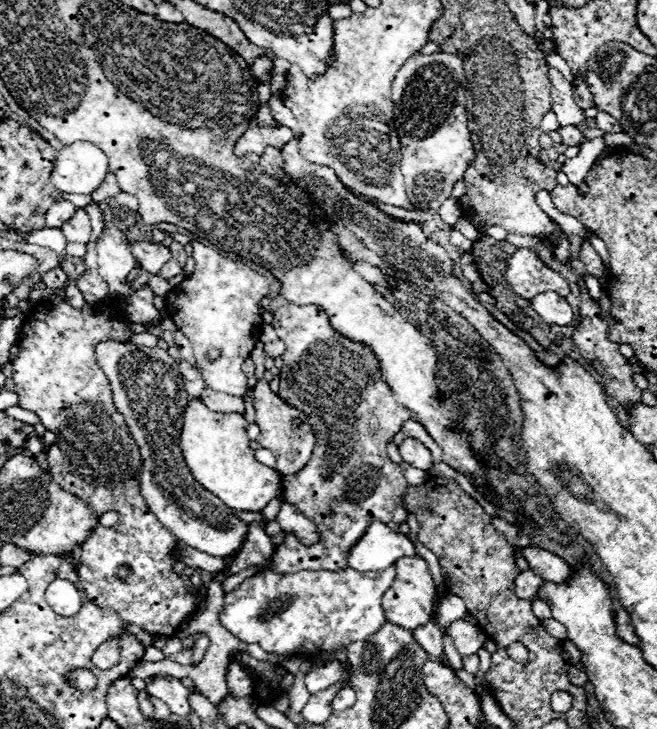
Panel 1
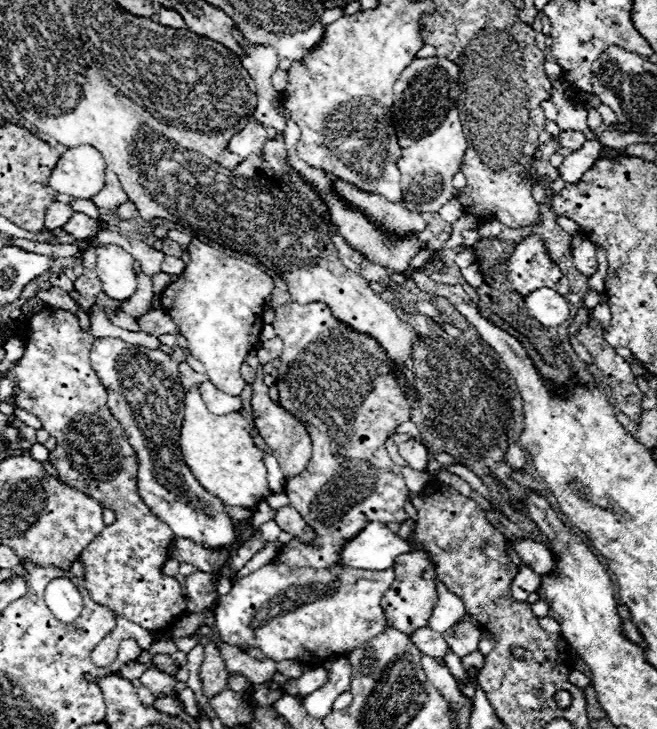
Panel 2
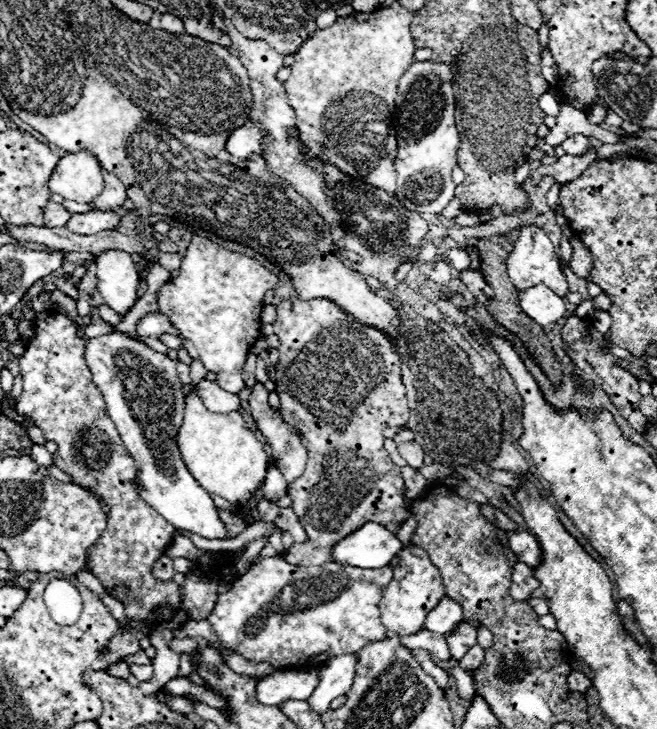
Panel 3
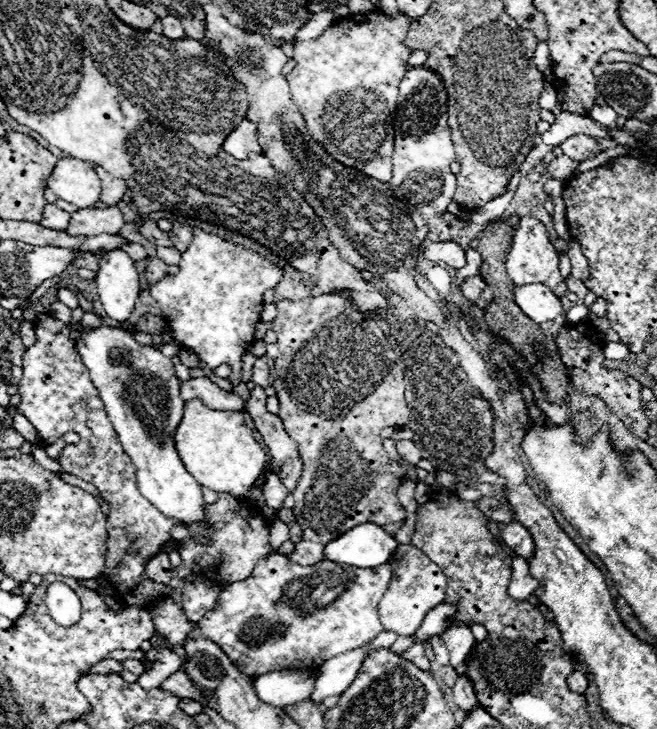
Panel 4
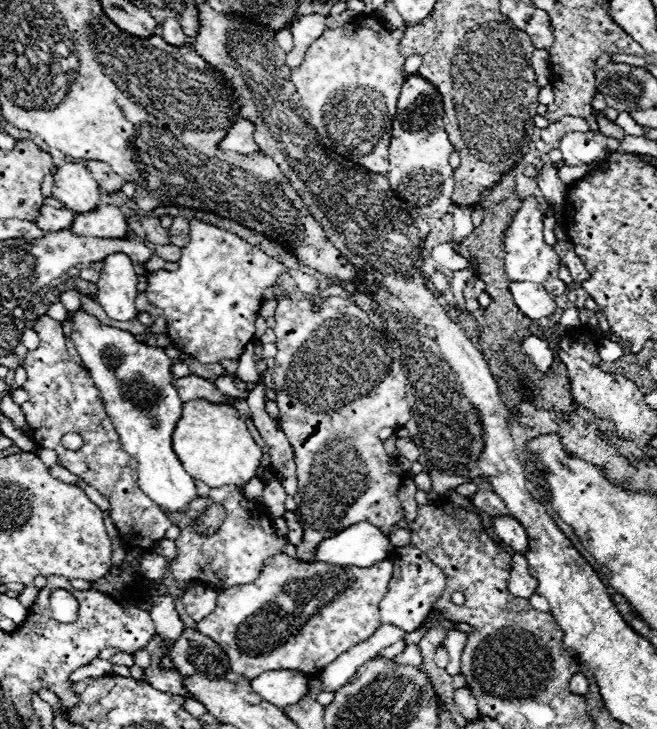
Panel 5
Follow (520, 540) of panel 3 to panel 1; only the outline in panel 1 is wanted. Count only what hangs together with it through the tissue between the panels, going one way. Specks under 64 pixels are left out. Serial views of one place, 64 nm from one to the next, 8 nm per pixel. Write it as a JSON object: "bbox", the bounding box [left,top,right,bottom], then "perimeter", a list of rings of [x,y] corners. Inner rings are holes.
{"bbox":[520,546,568,582],"perimeter":[[[526,546],[524,550],[520,550],[520,554],[526,558],[530,570],[536,576],[542,576],[550,582],[564,582],[568,578],[568,564],[556,554],[538,546]]]}

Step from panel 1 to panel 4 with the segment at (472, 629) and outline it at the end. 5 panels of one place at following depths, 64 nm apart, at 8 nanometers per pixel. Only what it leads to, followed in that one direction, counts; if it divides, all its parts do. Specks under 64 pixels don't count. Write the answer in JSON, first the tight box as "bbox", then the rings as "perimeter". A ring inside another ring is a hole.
{"bbox":[442,624,474,670],"perimeter":[[[458,624],[458,626],[448,628],[442,634],[442,640],[450,650],[450,666],[456,670],[464,662],[468,650],[472,648],[474,636],[472,636],[472,632],[470,632],[470,628],[466,624]]]}

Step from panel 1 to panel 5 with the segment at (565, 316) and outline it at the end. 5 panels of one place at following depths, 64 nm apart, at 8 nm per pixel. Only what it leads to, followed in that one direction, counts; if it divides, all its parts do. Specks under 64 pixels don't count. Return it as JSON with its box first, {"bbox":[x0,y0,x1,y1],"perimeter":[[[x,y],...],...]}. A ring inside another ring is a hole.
{"bbox":[510,282,556,320],"perimeter":[[[510,282],[510,294],[520,312],[524,312],[530,320],[540,320],[552,314],[556,308],[544,286],[534,282]]]}

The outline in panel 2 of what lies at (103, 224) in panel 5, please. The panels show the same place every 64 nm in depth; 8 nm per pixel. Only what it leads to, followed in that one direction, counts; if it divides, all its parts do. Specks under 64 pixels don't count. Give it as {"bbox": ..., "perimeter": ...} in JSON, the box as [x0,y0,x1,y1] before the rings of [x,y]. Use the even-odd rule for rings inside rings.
{"bbox":[62,212,100,240],"perimeter":[[[74,212],[72,218],[62,226],[66,232],[70,232],[74,238],[82,240],[82,238],[88,238],[92,234],[96,234],[100,230],[100,224],[94,222],[90,216],[86,214],[80,214],[80,212]]]}

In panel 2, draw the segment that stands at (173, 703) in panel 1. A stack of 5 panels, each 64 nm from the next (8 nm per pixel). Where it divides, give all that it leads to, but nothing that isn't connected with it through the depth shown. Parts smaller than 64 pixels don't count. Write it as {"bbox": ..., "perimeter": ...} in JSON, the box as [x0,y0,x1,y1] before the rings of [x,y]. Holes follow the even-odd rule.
{"bbox":[140,668,178,698],"perimeter":[[[150,668],[150,670],[146,670],[146,672],[140,676],[140,682],[142,682],[144,686],[148,686],[156,698],[178,696],[178,694],[174,694],[174,692],[172,692],[176,678],[164,676],[164,674],[162,674],[162,672],[158,672],[156,668]]]}

